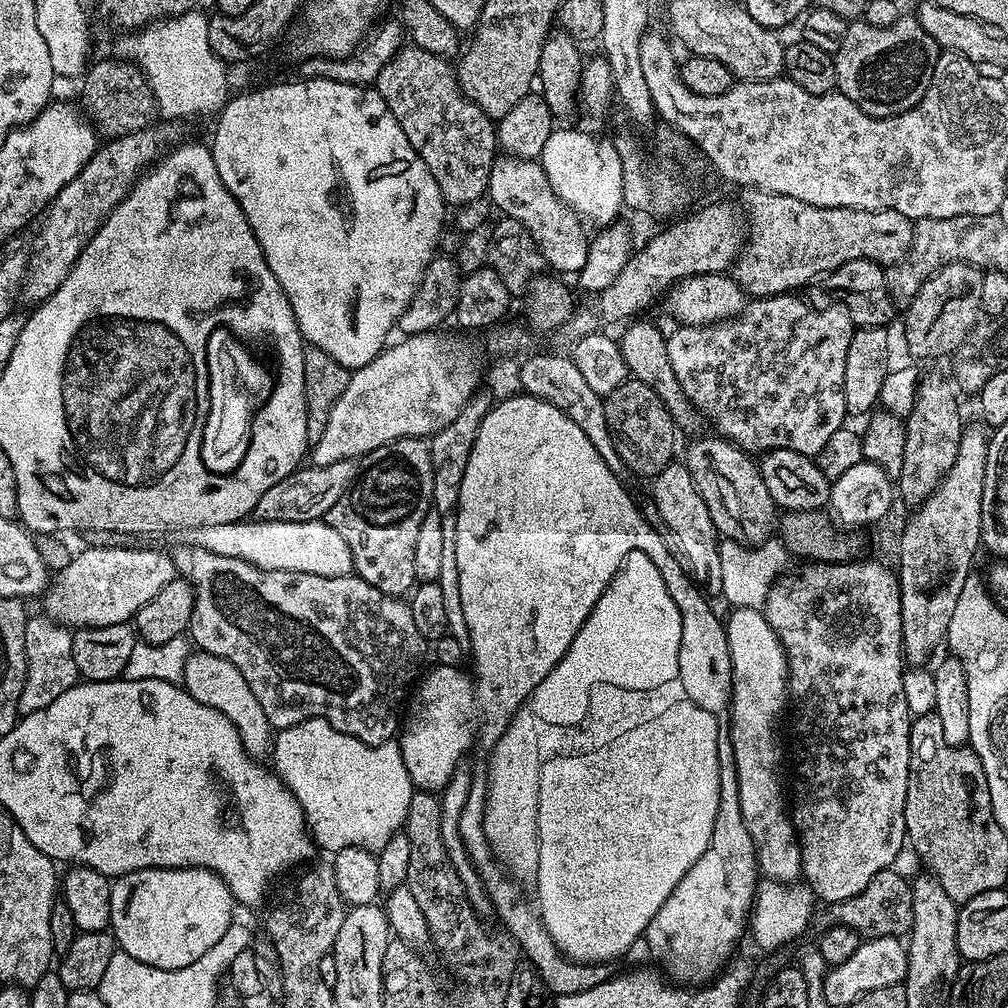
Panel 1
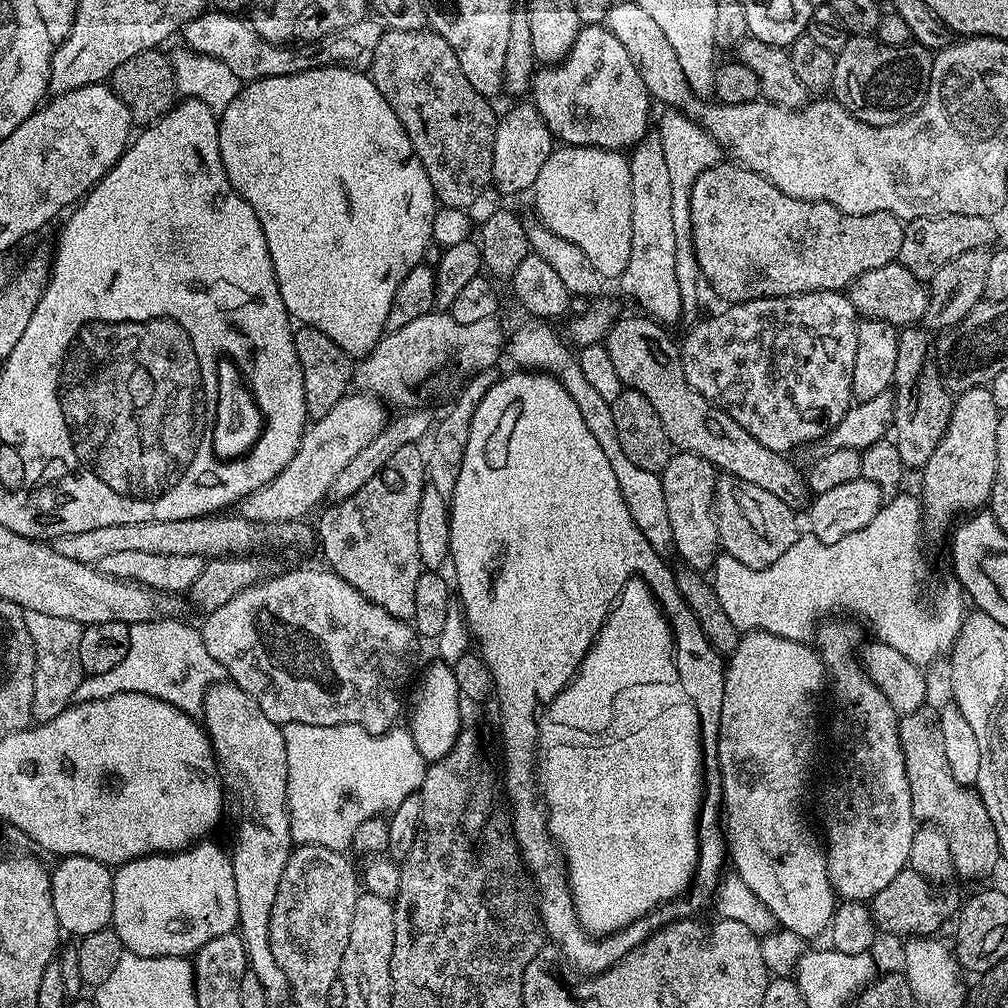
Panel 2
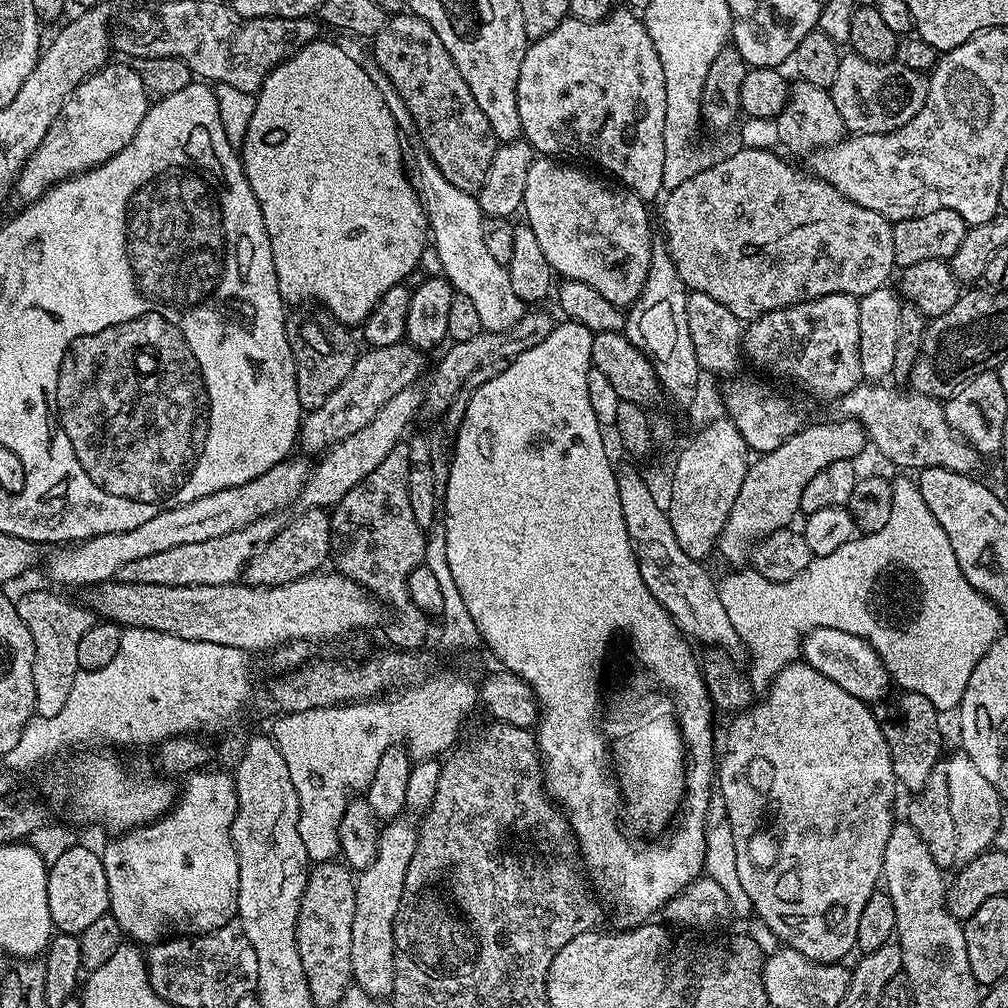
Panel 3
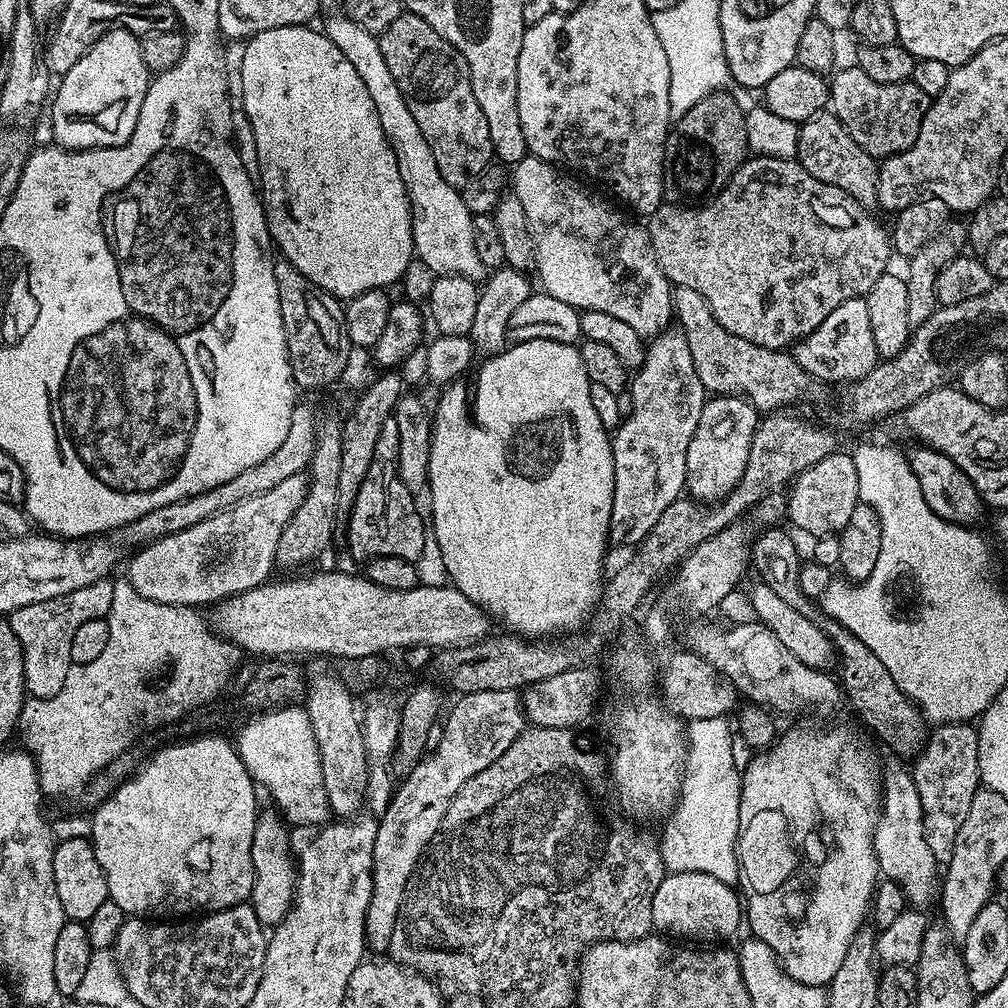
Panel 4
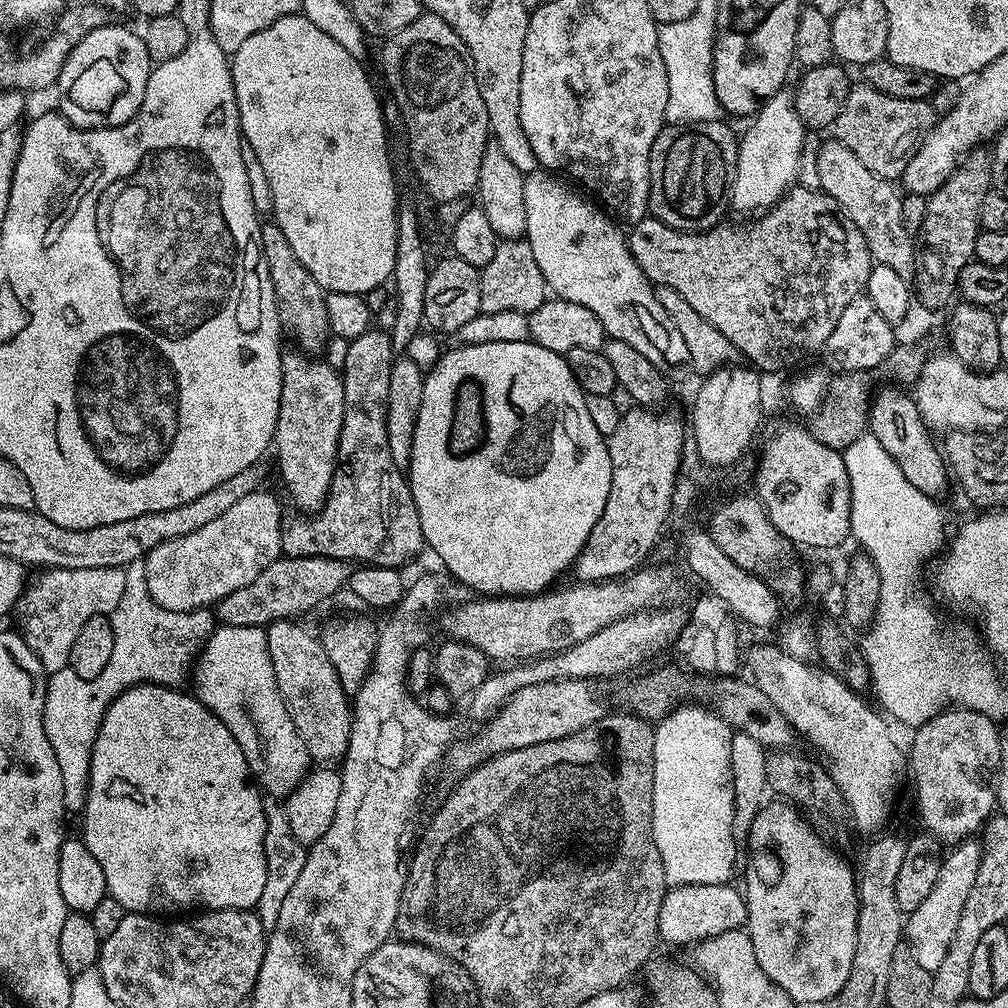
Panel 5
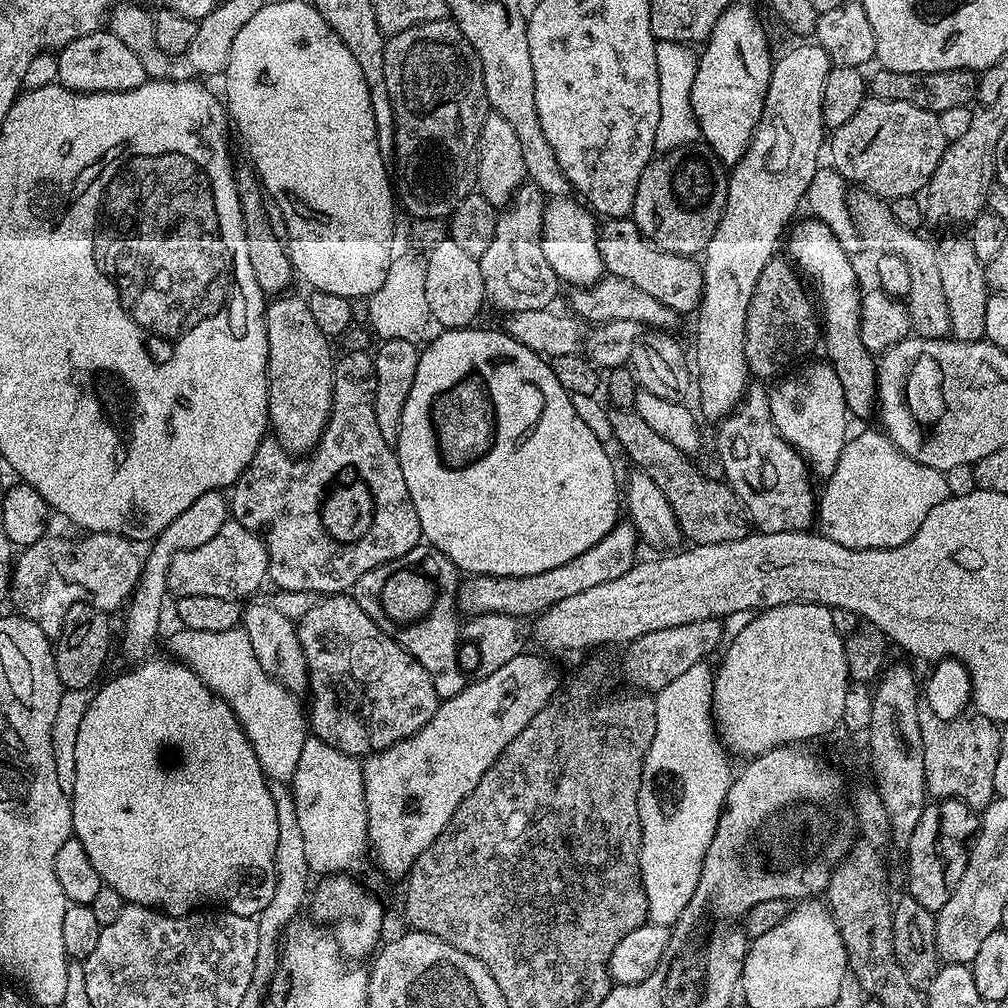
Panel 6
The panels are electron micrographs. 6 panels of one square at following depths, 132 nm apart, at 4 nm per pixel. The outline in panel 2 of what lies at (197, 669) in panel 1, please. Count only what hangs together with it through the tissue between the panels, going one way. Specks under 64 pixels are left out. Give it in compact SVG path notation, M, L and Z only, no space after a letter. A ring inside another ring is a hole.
M217 682L210 685L204 699L202 724L212 741L212 750L216 754L216 759L221 769L226 773L226 784L230 789L231 795L233 792L240 799L240 805L236 808L236 841L233 842L232 848L230 847L232 865L234 866L234 886L238 890L238 914L240 915L238 935L244 940L244 948L248 952L248 967L250 971L258 974L258 980L262 982L262 986L266 990L266 998L269 1005L276 1006L276 1004L282 1003L283 1000L287 1001L290 996L286 974L282 972L282 966L278 966L278 962L272 953L270 942L270 916L274 910L274 902L278 894L278 882L282 882L282 872L294 847L292 835L290 834L290 818L288 817L288 779L286 778L286 742L284 741L284 730L281 725L270 722L270 718L266 718L266 714L262 714L262 706L258 706L258 702L254 702L254 698L250 698L250 694L246 694L246 690L242 690L237 684L231 682Z

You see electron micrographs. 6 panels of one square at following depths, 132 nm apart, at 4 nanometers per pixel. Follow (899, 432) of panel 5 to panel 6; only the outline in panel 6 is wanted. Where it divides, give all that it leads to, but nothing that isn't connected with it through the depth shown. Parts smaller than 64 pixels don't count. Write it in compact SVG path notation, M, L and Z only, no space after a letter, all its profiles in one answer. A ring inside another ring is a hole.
M815 218L807 219L800 225L797 223L787 233L786 248L788 244L789 252L787 255L801 277L809 276L816 283L817 297L815 296L815 299L818 301L818 316L822 321L822 340L823 343L828 343L829 357L827 359L837 372L839 381L842 382L847 411L853 417L854 415L868 416L871 412L873 415L878 408L876 395L878 364L873 353L868 352L866 346L862 346L860 337L862 288L856 285L856 268L852 265L853 257L840 245L838 238L830 234L830 226L826 226L821 220Z

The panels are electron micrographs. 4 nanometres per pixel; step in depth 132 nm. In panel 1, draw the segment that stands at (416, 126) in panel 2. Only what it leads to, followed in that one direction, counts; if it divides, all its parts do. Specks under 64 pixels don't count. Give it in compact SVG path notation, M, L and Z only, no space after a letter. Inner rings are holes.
M405 46L382 68L374 87L398 118L416 156L434 174L445 205L477 203L487 193L490 170L498 159L498 128L460 89L455 67L430 50Z

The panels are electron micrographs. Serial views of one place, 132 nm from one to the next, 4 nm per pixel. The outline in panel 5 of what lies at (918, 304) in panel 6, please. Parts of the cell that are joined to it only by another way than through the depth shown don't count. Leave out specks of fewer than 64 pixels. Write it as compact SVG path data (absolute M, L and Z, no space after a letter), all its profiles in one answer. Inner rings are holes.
M829 138L817 150L816 176L820 179L819 187L834 201L837 209L851 224L858 226L858 230L862 230L862 238L866 238L873 261L890 266L890 270L911 281L916 274L916 245L913 233L902 218L902 196L897 185L866 170L858 154L835 138Z

